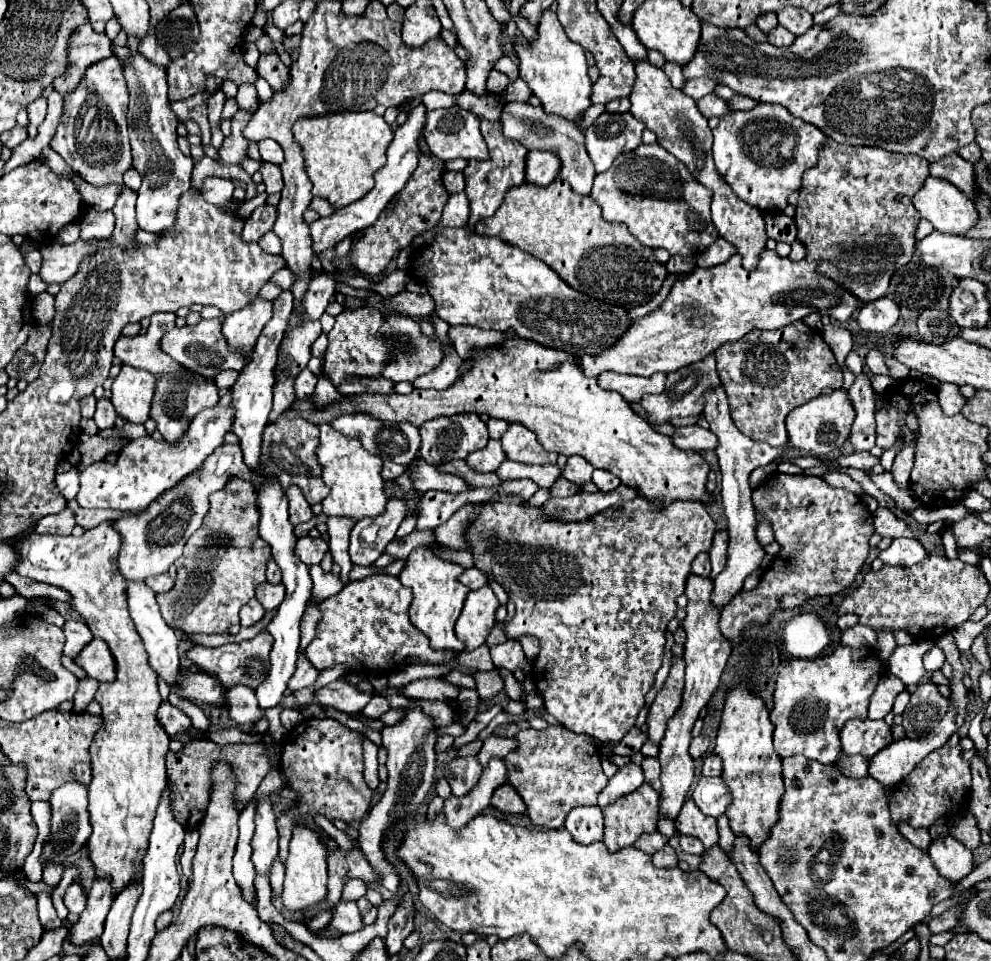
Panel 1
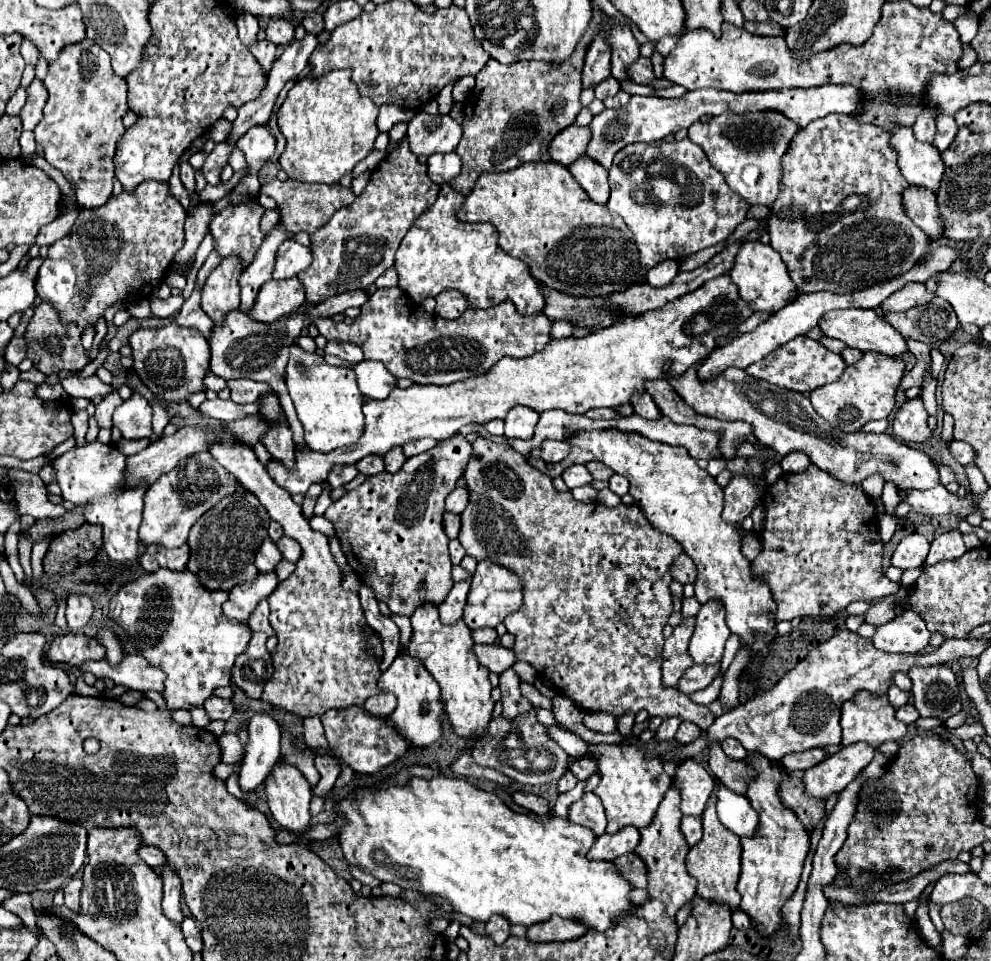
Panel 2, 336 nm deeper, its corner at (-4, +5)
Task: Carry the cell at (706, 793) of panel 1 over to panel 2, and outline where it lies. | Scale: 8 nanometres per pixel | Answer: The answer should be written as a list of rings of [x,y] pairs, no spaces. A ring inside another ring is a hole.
[[[720,781],[716,787],[716,797],[718,797],[716,801],[718,819],[722,821],[722,825],[728,827],[738,837],[752,835],[754,829],[758,827],[758,815],[752,809],[750,801],[744,795],[734,793]]]

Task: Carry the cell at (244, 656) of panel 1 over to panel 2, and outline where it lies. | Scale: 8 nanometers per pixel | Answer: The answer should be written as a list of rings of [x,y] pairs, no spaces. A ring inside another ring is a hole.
[[[254,633],[248,649],[236,657],[232,667],[232,683],[252,699],[260,699],[264,685],[272,677],[272,657],[266,651],[266,639],[262,633]]]

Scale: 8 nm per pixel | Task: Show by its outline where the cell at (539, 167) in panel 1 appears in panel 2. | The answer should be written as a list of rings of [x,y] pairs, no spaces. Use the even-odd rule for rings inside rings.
[[[566,127],[556,135],[548,147],[550,161],[560,165],[570,165],[576,159],[586,155],[586,147],[590,143],[590,129],[588,127]]]

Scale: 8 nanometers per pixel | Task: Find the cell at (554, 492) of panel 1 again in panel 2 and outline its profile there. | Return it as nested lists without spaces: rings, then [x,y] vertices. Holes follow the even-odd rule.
[[[590,461],[586,467],[588,467],[590,475],[592,475],[594,479],[598,479],[598,481],[606,481],[608,477],[614,475],[614,473],[612,473],[604,463],[600,463],[600,461]]]

